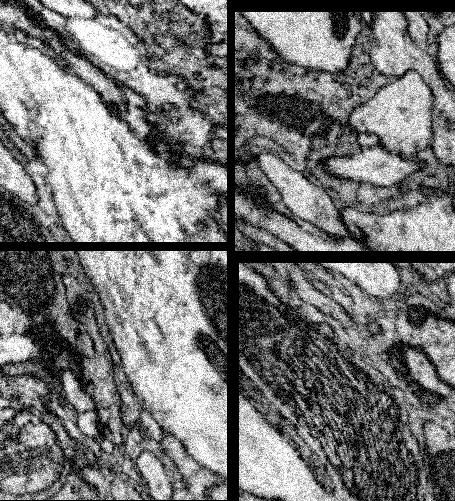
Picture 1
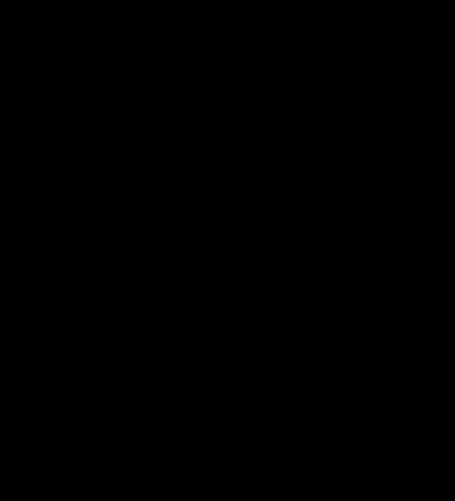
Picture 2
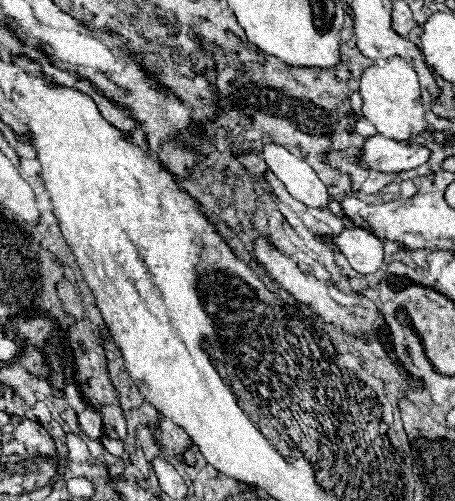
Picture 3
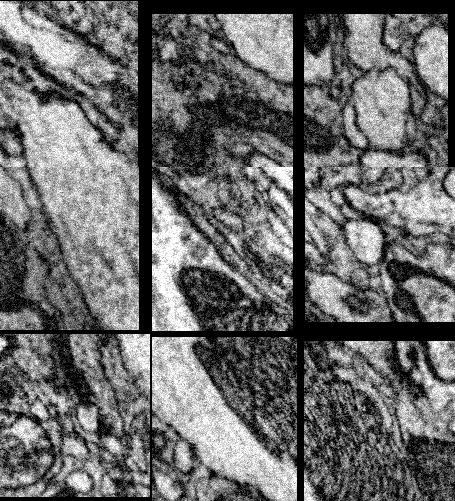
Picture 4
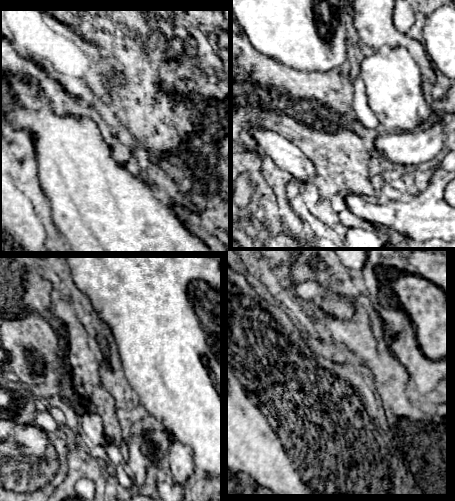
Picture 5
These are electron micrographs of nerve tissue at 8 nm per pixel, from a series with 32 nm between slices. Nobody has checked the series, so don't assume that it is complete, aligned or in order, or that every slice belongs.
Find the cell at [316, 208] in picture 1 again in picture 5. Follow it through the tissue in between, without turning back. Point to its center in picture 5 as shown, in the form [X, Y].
[287, 156]

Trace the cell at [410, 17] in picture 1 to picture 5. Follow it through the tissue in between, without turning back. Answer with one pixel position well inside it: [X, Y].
[403, 20]

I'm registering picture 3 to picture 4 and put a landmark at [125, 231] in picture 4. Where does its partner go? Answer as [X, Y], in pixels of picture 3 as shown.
[139, 235]

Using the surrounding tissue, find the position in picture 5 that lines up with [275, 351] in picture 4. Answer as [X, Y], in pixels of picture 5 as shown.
[267, 341]

